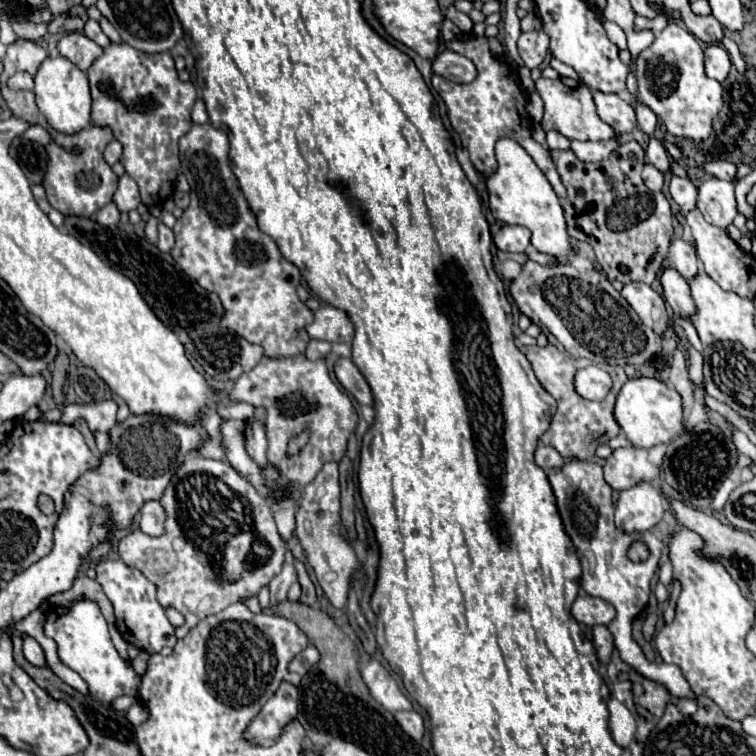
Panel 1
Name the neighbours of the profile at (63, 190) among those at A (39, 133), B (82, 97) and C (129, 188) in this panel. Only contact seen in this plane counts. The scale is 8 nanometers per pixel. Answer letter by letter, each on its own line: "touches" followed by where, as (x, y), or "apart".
A: touches (52, 139)
B: touches (67, 134)
C: touches (116, 188)

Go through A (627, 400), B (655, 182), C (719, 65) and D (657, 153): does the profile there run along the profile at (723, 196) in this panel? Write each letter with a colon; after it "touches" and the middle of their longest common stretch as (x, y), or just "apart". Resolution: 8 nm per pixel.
A: apart
B: apart
C: apart
D: apart

